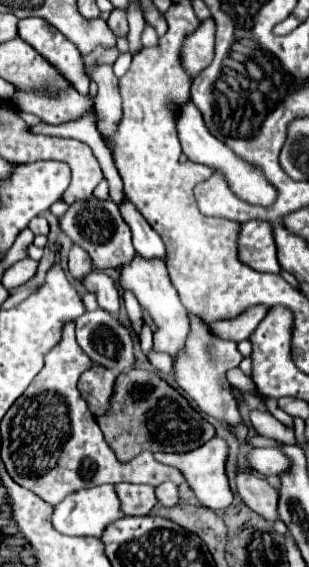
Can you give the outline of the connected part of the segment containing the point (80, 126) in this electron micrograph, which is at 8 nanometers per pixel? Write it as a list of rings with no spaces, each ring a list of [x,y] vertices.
[[[83,113],[81,117],[73,119],[73,121],[65,121],[59,125],[35,125],[31,127],[33,133],[43,133],[43,135],[59,135],[59,137],[73,137],[79,139],[83,143],[87,143],[93,151],[93,155],[97,157],[103,175],[109,183],[109,191],[111,191],[111,199],[115,203],[121,203],[121,191],[123,191],[123,181],[119,177],[119,171],[113,163],[113,155],[109,153],[109,149],[105,147],[99,131],[97,131],[97,123],[95,123],[95,115],[93,113]]]

